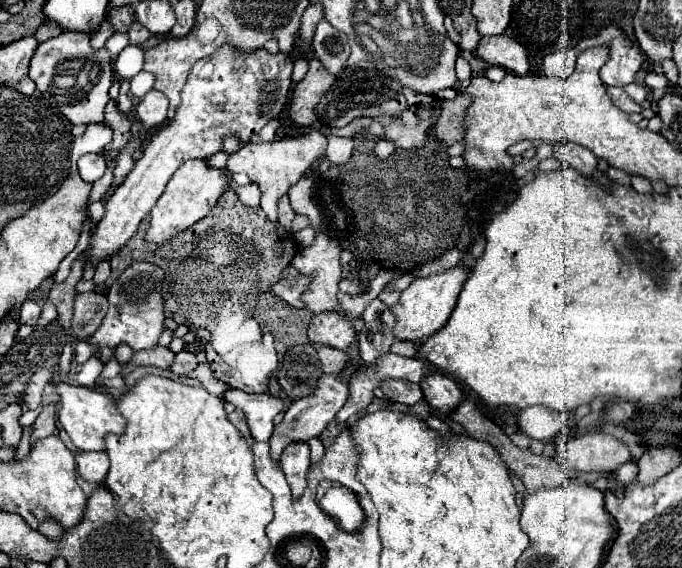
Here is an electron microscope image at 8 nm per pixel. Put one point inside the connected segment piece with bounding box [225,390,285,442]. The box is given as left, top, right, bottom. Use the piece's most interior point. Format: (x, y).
(259, 409)

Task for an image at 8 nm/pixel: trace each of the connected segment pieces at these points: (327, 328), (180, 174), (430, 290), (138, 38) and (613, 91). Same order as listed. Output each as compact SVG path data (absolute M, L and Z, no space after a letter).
M321 312L315 314L309 324L309 342L311 344L325 344L343 352L349 352L355 340L353 326L335 312Z
M187 160L171 176L171 180L165 186L165 192L157 200L155 208L151 210L151 222L149 222L149 228L145 230L145 240L153 244L171 240L177 232L187 230L197 220L205 218L215 208L217 200L223 196L225 190L229 190L229 182L223 176L223 170L209 168L205 160Z
M459 266L447 270L445 274L417 278L407 290L401 292L399 302L391 306L391 312L395 314L395 328L393 328L395 338L417 344L433 336L437 330L441 330L455 308L455 302L465 284L465 278L467 278L467 272L465 268L459 268Z
M135 22L131 28L129 28L129 44L133 44L133 46L143 46L143 44L147 44L149 42L149 38L151 38L151 32L145 28L145 26L141 26L139 22Z
M607 88L607 94L609 94L609 98L613 100L613 104L619 106L623 112L627 112L627 114L631 114L631 112L641 112L641 106L639 106L637 102L633 102L623 88Z

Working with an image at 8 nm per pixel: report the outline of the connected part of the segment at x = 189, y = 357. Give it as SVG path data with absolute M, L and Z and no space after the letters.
M182 350L176 354L170 370L176 375L187 375L197 367L197 359L194 353Z

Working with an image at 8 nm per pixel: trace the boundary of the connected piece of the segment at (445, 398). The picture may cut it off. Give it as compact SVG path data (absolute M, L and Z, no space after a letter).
M437 372L423 378L421 390L423 390L423 396L425 396L427 404L431 406L433 414L435 416L441 414L441 420L447 420L449 412L453 412L453 408L457 408L457 404L463 400L463 394L461 394L457 382L453 378L437 374Z

